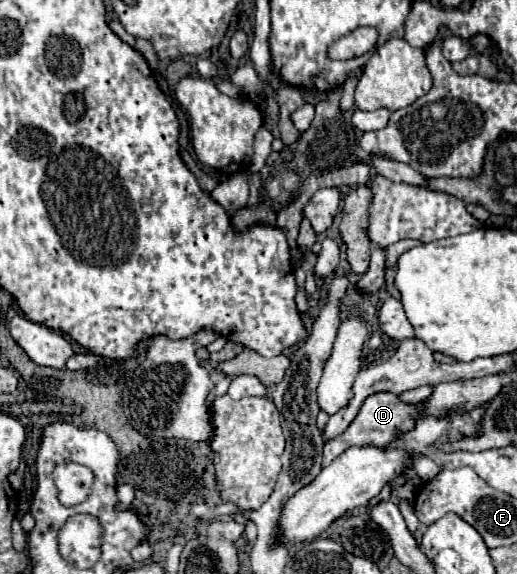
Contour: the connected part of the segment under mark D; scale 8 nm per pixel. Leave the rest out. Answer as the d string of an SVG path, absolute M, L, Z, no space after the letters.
M376 393L376 395L370 395L364 405L360 407L356 419L350 423L350 427L338 435L336 439L330 439L326 441L324 445L324 459L322 459L322 465L330 465L332 459L336 459L342 451L346 451L348 447L366 447L366 445L386 445L390 441L394 441L396 433L406 433L414 427L414 417L418 415L416 407L414 405L406 405L398 399L398 395L392 395L392 393Z

